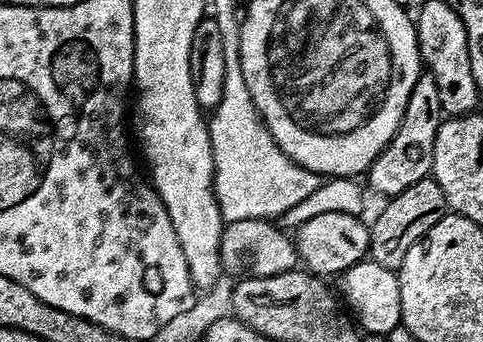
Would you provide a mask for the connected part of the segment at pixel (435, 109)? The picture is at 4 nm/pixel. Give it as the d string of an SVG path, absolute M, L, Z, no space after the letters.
M428 70L422 71L411 90L411 98L407 98L407 110L403 110L403 122L399 122L395 138L387 142L379 158L375 158L375 162L369 167L367 179L379 195L392 198L403 194L407 186L415 186L415 182L426 179L432 173L435 134L439 134L442 119L439 86L435 86L435 78Z

